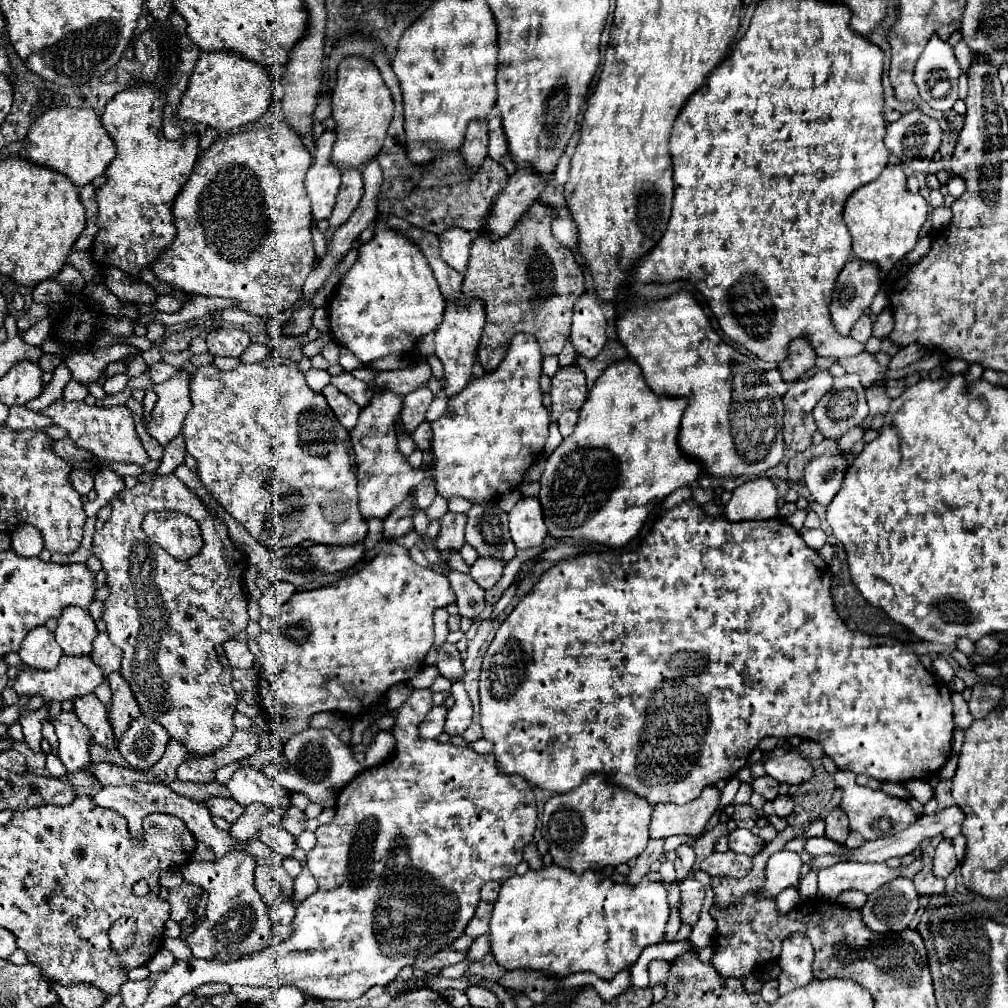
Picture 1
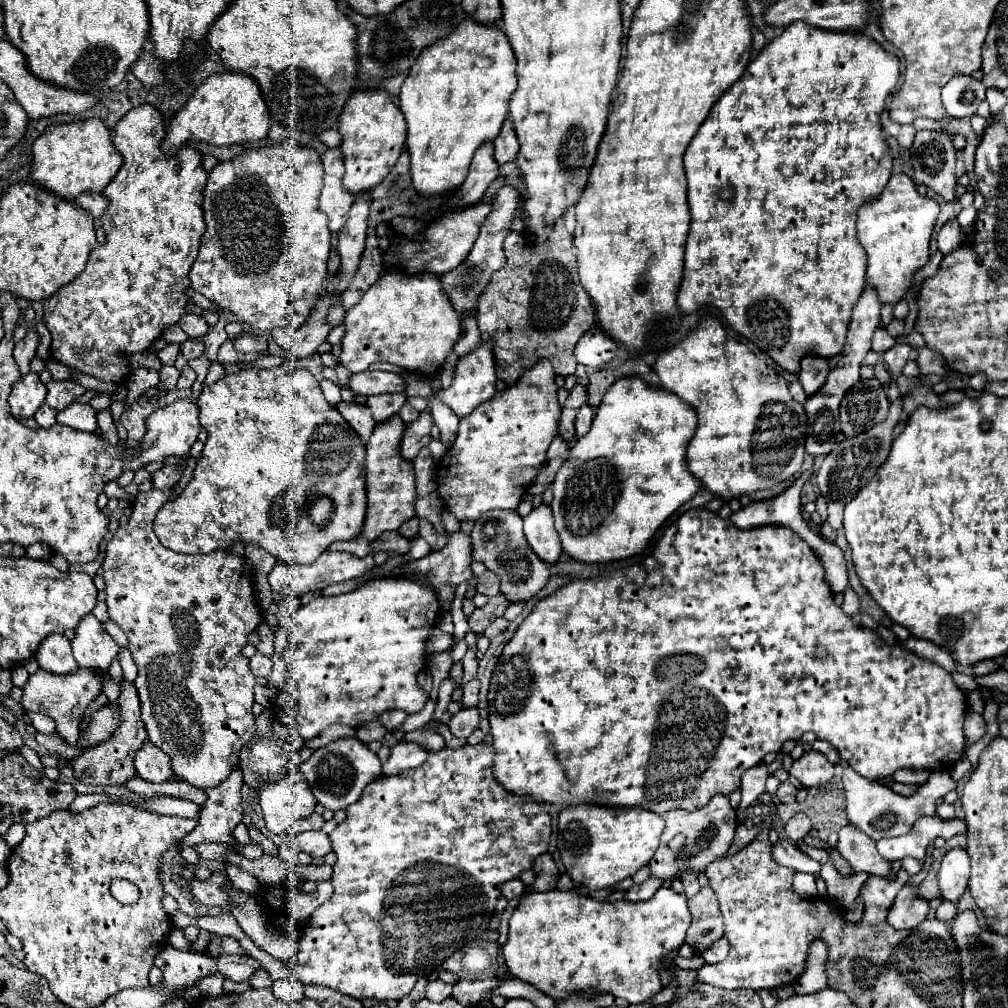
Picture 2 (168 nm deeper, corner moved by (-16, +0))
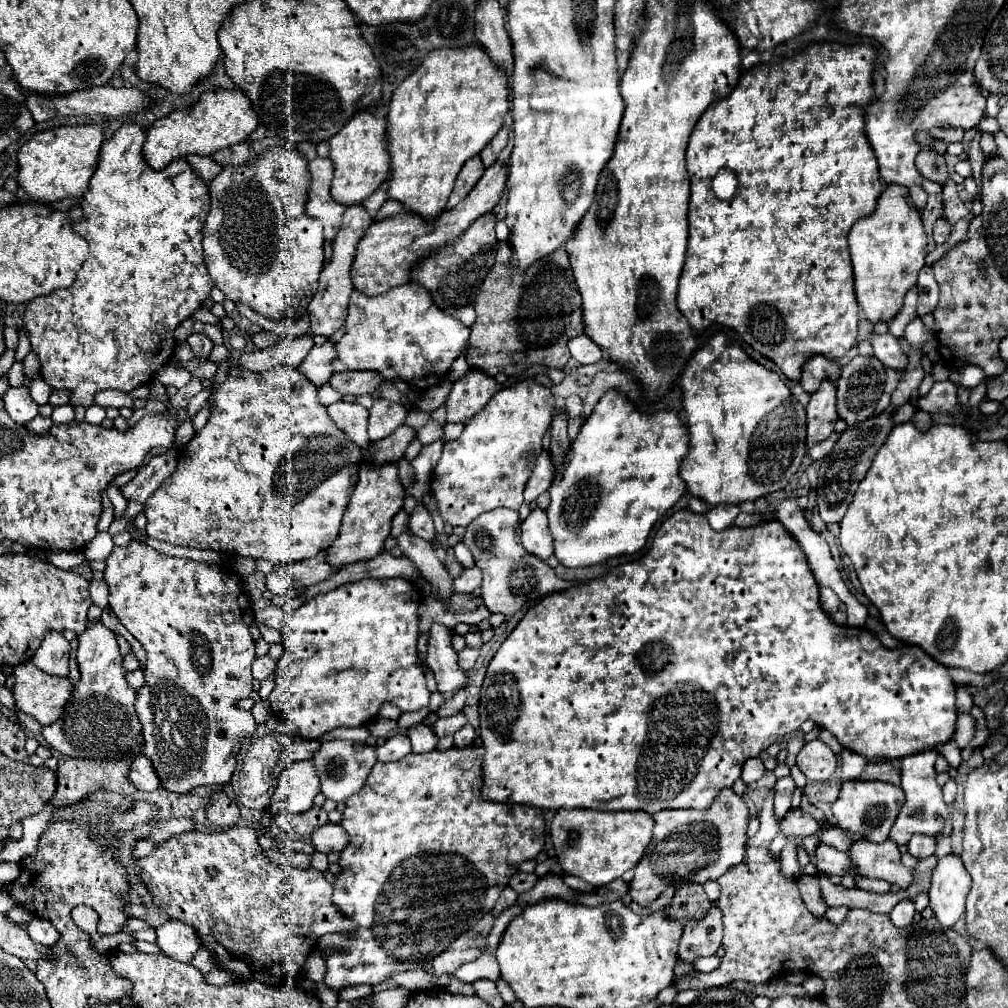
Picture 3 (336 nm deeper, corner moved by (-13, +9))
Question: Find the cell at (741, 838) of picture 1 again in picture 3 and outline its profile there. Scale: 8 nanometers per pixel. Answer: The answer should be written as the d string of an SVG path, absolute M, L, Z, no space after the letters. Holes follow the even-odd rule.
M819 844L815 860L817 860L817 868L821 872L825 872L825 874L837 874L837 876L851 874L853 878L857 876L857 868L853 866L849 854L839 852L839 850L835 850L835 848L827 846L827 844Z

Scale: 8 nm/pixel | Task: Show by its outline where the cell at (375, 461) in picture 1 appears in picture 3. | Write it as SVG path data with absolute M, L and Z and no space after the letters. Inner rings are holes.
M383 464L377 468L361 466L359 480L355 484L353 496L343 514L339 538L327 550L327 562L335 568L341 568L345 564L359 562L359 560L371 560L373 556L377 556L383 550L385 538L389 536L393 516L403 506L403 498L405 498L405 490L399 480L395 464Z

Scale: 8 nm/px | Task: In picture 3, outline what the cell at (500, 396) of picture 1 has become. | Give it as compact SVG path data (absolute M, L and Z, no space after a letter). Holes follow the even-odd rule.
M521 380L515 386L503 388L497 394L493 394L485 408L465 424L463 434L453 442L445 442L443 456L433 470L431 492L443 522L451 526L469 526L477 516L495 508L519 510L523 504L525 484L535 468L539 452L543 450L541 440L543 434L549 430L551 420L553 420L553 394L549 388L541 386L535 380Z

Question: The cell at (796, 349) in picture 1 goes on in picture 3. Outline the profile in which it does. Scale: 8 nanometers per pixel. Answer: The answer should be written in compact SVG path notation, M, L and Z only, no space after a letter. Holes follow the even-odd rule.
M813 356L805 362L799 384L803 386L805 392L813 394L813 392L817 392L817 388L823 380L835 382L839 378L839 374L841 374L841 366L835 360L829 360L825 356Z

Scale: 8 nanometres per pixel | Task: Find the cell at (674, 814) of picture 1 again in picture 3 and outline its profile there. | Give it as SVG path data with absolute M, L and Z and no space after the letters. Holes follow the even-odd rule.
M725 788L725 792L719 792L715 802L707 810L663 810L653 816L655 828L649 842L649 848L645 850L643 858L635 866L635 878L629 884L629 896L639 906L651 906L667 886L679 884L679 882L699 882L705 884L707 880L717 880L723 876L731 866L739 864L747 850L747 826L749 826L749 808L743 802L741 796L737 796L731 788Z

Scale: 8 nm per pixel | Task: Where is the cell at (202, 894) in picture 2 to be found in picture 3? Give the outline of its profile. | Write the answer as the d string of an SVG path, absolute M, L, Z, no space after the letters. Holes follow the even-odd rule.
M233 826L229 830L223 830L223 832L213 832L213 834L207 834L207 832L199 832L199 830L191 830L191 832L185 832L185 834L177 834L173 838L169 838L163 846L157 846L149 856L145 858L139 858L135 862L135 874L141 878L141 882L145 884L145 888L151 892L153 896L153 904L155 908L163 910L167 914L169 920L179 920L187 926L193 926L201 944L215 956L217 960L217 966L221 970L227 970L235 976L235 980L239 982L263 982L263 984L269 984L269 986L277 986L277 988L295 988L297 986L297 980L301 978L299 974L303 974L303 966L305 966L305 960L309 958L309 954L317 948L317 940L325 934L333 934L333 932L341 932L341 934L347 934L347 936L353 936L355 930L357 930L357 924L353 924L351 920L345 920L345 916L341 916L341 912L337 912L337 906L333 904L331 900L331 894L333 894L333 886L325 880L323 872L319 870L299 870L299 868L293 868L289 864L271 864L269 858L265 856L263 848L259 846L257 842L257 834L255 830L247 828L247 826ZM209 868L215 868L215 876L209 876Z

